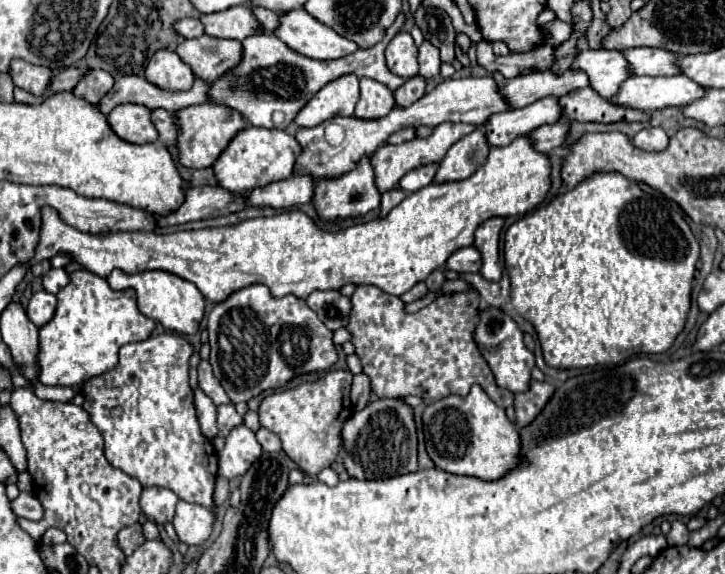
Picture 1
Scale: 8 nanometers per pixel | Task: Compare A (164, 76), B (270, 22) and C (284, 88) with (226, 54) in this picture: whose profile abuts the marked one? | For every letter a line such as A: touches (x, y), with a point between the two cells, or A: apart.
A: touches (185, 63)
B: apart
C: touches (233, 66)

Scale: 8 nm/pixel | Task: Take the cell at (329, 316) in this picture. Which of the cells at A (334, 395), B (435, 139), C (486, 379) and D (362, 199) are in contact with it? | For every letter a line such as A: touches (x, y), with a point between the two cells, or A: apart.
A: apart
B: apart
C: touches (350, 312)
D: apart

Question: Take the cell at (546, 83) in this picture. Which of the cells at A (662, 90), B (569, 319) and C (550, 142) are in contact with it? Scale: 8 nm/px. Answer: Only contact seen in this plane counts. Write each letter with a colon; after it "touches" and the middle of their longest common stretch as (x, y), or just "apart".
A: apart
B: apart
C: apart

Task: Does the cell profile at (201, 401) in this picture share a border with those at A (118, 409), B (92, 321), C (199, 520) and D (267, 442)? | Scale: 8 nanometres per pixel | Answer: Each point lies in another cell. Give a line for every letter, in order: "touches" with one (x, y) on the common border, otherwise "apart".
A: touches (198, 419)
B: apart
C: apart
D: apart

